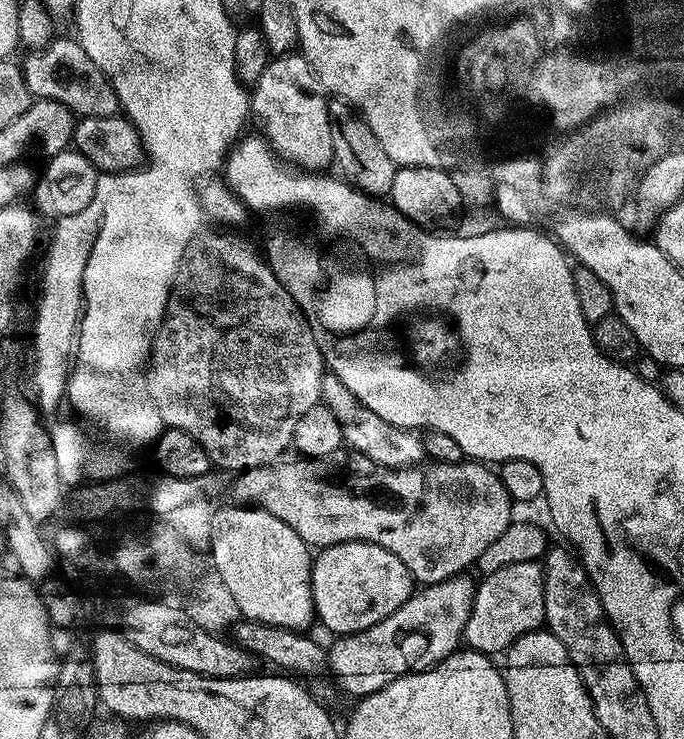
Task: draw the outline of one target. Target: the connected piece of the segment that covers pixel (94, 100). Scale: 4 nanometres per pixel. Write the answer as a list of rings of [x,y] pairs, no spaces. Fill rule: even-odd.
[[[56,38],[51,44],[29,51],[27,55],[22,60],[22,71],[28,93],[33,98],[62,102],[62,106],[69,108],[77,117],[106,118],[120,112],[120,103],[112,83],[104,77],[102,70],[98,70],[98,66],[94,66],[90,54],[82,50],[79,40]]]

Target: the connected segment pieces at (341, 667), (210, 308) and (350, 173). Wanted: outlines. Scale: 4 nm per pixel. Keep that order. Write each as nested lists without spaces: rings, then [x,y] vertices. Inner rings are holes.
[[[463,575],[451,576],[437,584],[423,585],[419,590],[413,591],[410,599],[402,602],[402,606],[398,606],[394,614],[382,618],[382,622],[361,632],[352,632],[349,636],[333,639],[332,649],[329,647],[326,652],[327,671],[336,675],[337,682],[352,698],[363,698],[382,690],[382,686],[407,676],[409,672],[424,672],[436,664],[441,664],[461,647],[464,626],[476,597],[476,584],[464,579]]]
[[[201,230],[190,242],[190,246],[186,246],[182,262],[178,266],[178,274],[172,283],[172,293],[168,296],[164,321],[160,323],[160,329],[152,339],[152,358],[148,361],[148,389],[165,428],[186,430],[186,434],[190,434],[190,438],[197,440],[202,450],[206,450],[217,469],[228,469],[233,474],[239,474],[248,468],[277,463],[285,455],[283,452],[292,448],[294,430],[298,422],[302,422],[302,414],[321,403],[326,361],[303,310],[294,302],[286,286],[278,282],[267,259],[263,255],[256,256],[255,250],[246,241],[239,240],[236,236],[227,236],[224,233],[227,231],[216,231],[220,232]]]
[[[339,98],[328,101],[330,114],[330,134],[334,138],[334,154],[332,159],[335,167],[340,167],[339,175],[347,180],[353,188],[366,193],[368,196],[384,198],[391,193],[394,186],[394,174],[397,165],[382,150],[382,142],[374,138],[374,130],[354,111],[352,105]]]

